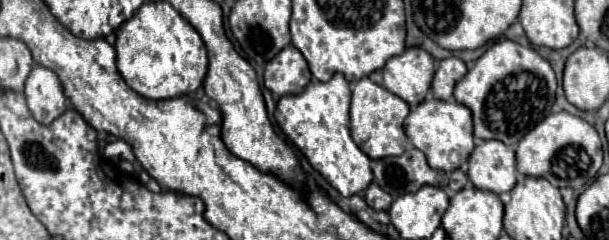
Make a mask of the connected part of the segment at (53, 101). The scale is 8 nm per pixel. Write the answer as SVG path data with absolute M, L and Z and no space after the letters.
M34 65L32 73L28 75L24 95L34 119L44 125L50 125L68 109L68 99L56 73L40 65Z

